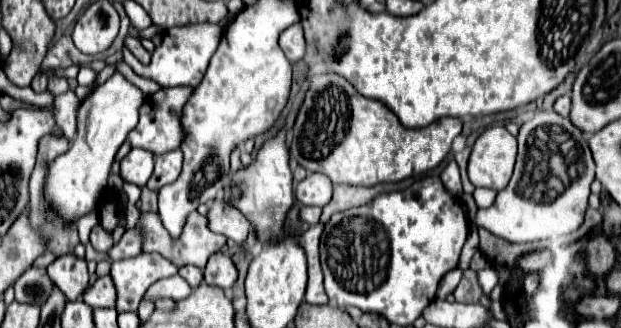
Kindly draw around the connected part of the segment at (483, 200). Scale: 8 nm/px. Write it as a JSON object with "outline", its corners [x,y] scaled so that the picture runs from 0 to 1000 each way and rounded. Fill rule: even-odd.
{"outline":[[[767,576],[763,607],[767,607],[770,631],[789,631],[799,607],[799,582],[795,576]]]}

